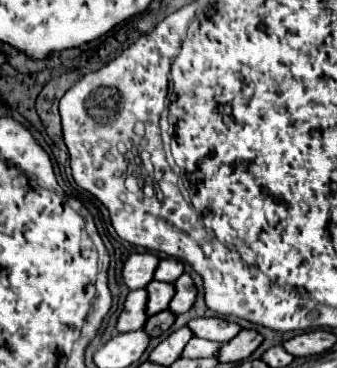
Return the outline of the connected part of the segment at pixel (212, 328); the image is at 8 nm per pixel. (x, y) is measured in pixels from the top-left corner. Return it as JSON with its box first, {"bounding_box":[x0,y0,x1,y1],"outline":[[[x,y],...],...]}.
{"bounding_box":[189,317,241,343],"outline":[[[199,317],[199,319],[193,319],[189,325],[191,325],[191,331],[195,331],[195,337],[211,339],[217,343],[227,343],[241,331],[237,323],[219,319],[219,317]]]}

